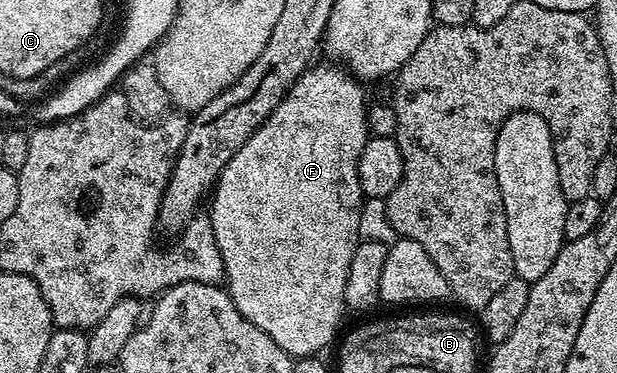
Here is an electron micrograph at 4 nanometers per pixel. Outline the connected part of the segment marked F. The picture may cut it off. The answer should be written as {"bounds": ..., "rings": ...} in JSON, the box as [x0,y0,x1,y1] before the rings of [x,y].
{"bounds":[210,65,369,357],"rings":[[[327,65],[331,67],[312,66],[303,72],[289,89],[289,93],[277,105],[277,109],[271,111],[271,115],[258,127],[237,149],[237,153],[227,162],[225,169],[219,174],[219,181],[213,188],[213,198],[210,200],[211,224],[217,241],[217,249],[223,258],[223,274],[225,276],[225,287],[231,299],[237,305],[237,309],[253,325],[257,325],[281,349],[285,349],[292,357],[315,357],[320,354],[322,347],[327,347],[331,342],[336,342],[340,334],[339,322],[345,316],[345,277],[349,277],[349,261],[353,261],[356,243],[360,242],[359,226],[361,225],[361,209],[363,208],[364,193],[359,180],[359,158],[361,151],[365,149],[369,138],[368,108],[369,100],[363,96],[364,84],[348,73],[342,66]]]}

